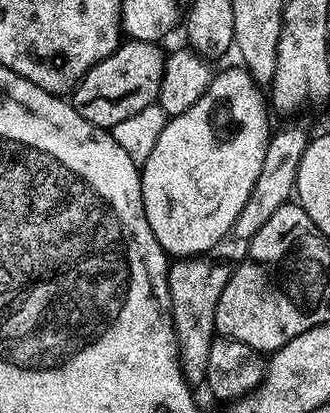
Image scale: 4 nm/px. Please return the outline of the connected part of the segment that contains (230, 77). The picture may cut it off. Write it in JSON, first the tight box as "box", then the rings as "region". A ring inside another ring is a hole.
{"box":[141,67,272,257],"region":[[[230,67],[219,75],[217,72],[211,78],[209,90],[202,94],[196,105],[192,105],[192,109],[167,118],[164,133],[160,133],[156,149],[152,149],[152,157],[141,164],[144,213],[156,241],[167,256],[202,257],[210,253],[206,251],[212,250],[226,234],[229,236],[233,232],[236,217],[240,215],[240,209],[244,209],[244,201],[248,199],[248,193],[252,193],[256,177],[260,177],[266,144],[272,138],[270,123],[266,120],[268,103],[263,88],[254,82],[250,72],[238,67]],[[214,99],[219,99],[230,110],[234,127],[214,127]]]}

